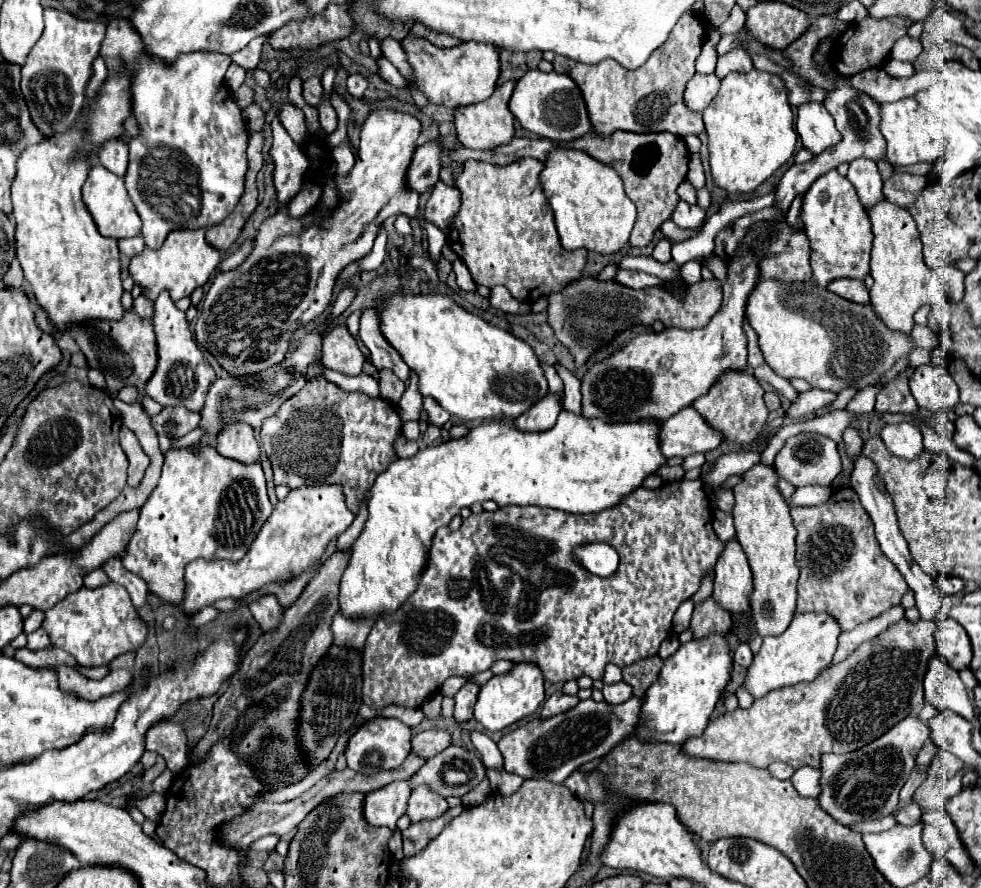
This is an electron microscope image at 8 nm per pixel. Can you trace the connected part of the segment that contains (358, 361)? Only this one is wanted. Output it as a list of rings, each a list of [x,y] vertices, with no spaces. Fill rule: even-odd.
[[[345,324],[335,326],[327,334],[323,334],[323,348],[321,348],[321,362],[347,376],[361,374],[365,356],[355,340],[355,336],[347,330]]]

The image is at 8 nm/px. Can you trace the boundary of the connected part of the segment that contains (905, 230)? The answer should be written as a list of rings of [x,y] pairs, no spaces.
[[[887,198],[879,200],[869,210],[869,218],[873,224],[873,250],[871,250],[871,276],[875,278],[875,286],[869,290],[871,306],[879,312],[881,320],[889,328],[911,332],[913,314],[924,304],[927,288],[934,282],[932,271],[923,262],[923,244],[919,238],[917,224],[907,208],[887,202]]]

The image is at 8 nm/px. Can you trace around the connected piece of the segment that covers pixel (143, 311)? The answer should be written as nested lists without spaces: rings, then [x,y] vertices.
[[[139,296],[139,298],[135,298],[135,302],[133,302],[133,310],[141,316],[141,318],[151,318],[153,316],[153,302],[151,300],[147,300],[147,296]]]

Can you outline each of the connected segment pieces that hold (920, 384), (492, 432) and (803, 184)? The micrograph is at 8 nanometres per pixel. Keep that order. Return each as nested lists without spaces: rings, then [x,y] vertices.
[[[925,364],[915,368],[909,388],[919,408],[925,408],[933,414],[949,412],[959,402],[959,388],[943,366]]]
[[[551,394],[547,396],[547,400],[539,400],[539,404],[533,404],[527,412],[523,412],[523,416],[515,418],[515,428],[503,422],[485,422],[469,430],[469,434],[459,440],[447,440],[439,446],[427,446],[411,458],[395,460],[395,464],[391,464],[385,472],[377,476],[375,484],[369,490],[369,516],[363,532],[351,546],[349,564],[341,576],[339,612],[351,620],[379,620],[401,608],[405,600],[411,596],[411,592],[415,592],[419,578],[423,576],[437,528],[447,526],[451,518],[459,514],[461,508],[471,506],[475,502],[495,500],[499,506],[535,504],[557,508],[569,514],[601,512],[619,504],[623,496],[627,496],[643,484],[645,476],[653,474],[661,464],[665,464],[665,458],[659,450],[657,434],[659,424],[611,426],[597,418],[585,418],[561,410],[559,398]]]
[[[837,74],[835,78],[835,86],[827,92],[823,106],[831,112],[831,116],[835,118],[837,130],[841,132],[841,142],[837,142],[835,146],[823,150],[821,154],[813,156],[809,162],[805,164],[793,164],[785,176],[779,182],[777,188],[777,206],[781,210],[787,210],[791,206],[791,200],[805,192],[819,176],[823,176],[825,172],[829,172],[831,168],[837,168],[841,162],[851,162],[853,158],[871,158],[871,160],[885,160],[887,162],[887,148],[885,148],[885,138],[879,130],[881,124],[881,104],[877,104],[869,94],[859,92],[849,78],[843,78]]]

